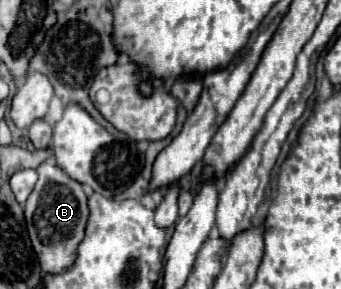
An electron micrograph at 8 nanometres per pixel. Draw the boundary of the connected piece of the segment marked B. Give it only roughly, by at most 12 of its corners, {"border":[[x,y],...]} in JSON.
{"border":[[42,163],[24,205],[44,273],[64,273],[88,223],[84,187]]}

